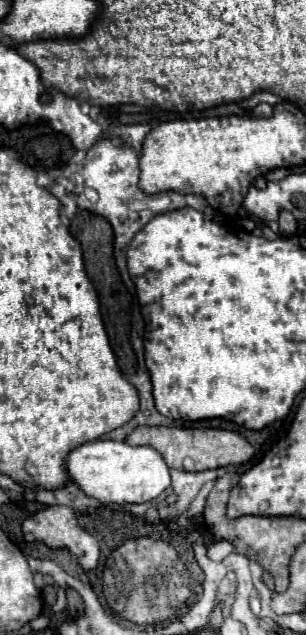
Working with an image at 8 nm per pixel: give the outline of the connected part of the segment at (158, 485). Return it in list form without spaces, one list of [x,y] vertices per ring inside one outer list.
[[[98,439],[76,447],[66,461],[72,481],[90,497],[104,503],[146,503],[170,487],[170,469],[154,447],[134,447],[126,441]]]

